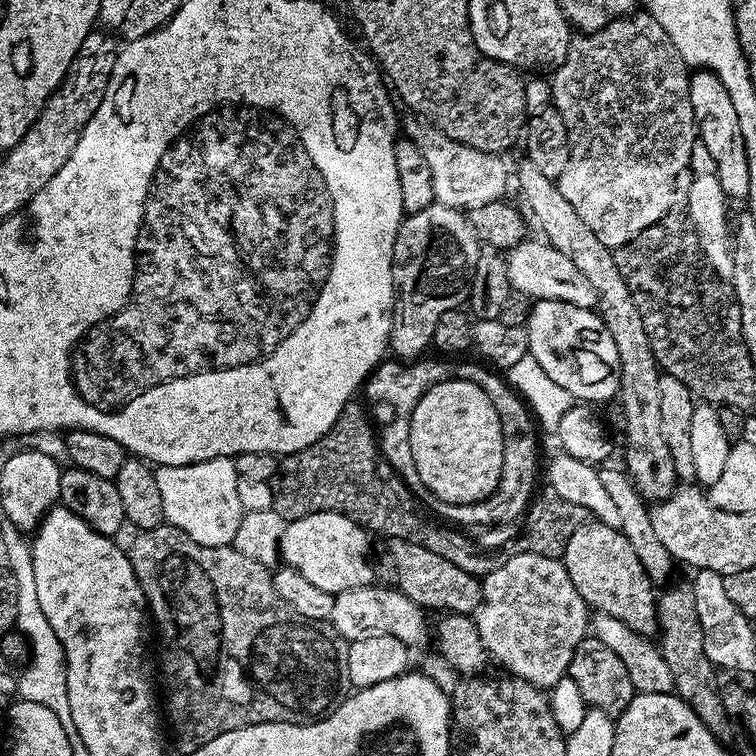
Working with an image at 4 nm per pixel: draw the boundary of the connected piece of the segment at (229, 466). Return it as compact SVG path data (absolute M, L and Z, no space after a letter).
M215 456L197 464L183 464L182 466L162 464L155 469L155 473L158 478L158 490L162 494L162 510L167 523L173 524L178 530L185 532L190 540L202 546L227 548L235 541L245 510L242 502L238 500L240 476L236 473L233 457Z

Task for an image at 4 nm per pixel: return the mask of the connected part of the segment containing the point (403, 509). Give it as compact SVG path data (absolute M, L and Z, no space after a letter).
M349 402L344 407L334 426L330 426L330 430L326 430L326 434L322 434L318 442L297 452L287 453L279 461L276 477L270 484L273 490L272 511L286 522L306 518L306 514L337 512L358 522L363 528L367 528L369 533L376 535L377 532L378 535L384 536L383 538L421 544L426 546L426 550L437 554L440 552L440 544L444 544L444 526L431 519L424 520L425 513L418 507L416 497L403 481L393 476L390 462L381 454L378 432L375 427L372 429L372 420L368 417L367 410L356 403Z

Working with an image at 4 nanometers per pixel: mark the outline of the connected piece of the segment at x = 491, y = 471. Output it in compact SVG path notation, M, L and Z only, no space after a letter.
M439 380L434 386L430 386L430 390L426 390L426 394L422 394L422 398L418 398L418 406L414 406L414 414L410 418L410 454L414 454L414 466L418 470L418 478L422 478L426 490L430 490L430 494L435 499L442 503L473 504L494 494L494 490L502 478L503 453L502 422L498 418L498 410L494 410L494 402L490 402L490 394L486 394L486 390L482 390L482 386L469 380Z

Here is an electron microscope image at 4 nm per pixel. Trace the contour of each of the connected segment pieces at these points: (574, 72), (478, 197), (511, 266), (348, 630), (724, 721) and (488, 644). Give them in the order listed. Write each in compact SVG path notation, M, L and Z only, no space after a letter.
M627 14L615 18L597 32L573 35L572 44L566 54L566 62L562 62L562 66L555 68L550 76L550 100L562 114L564 121L568 123L568 143L572 146L570 162L566 166L566 170L562 170L558 181L560 189L566 202L570 202L570 206L574 206L576 213L582 217L582 222L586 222L586 226L590 226L590 230L594 230L595 236L607 248L613 250L629 243L647 227L654 226L673 208L672 195L676 192L676 179L679 178L680 171L688 168L690 154L698 142L696 119L694 110L690 106L690 86L688 85L690 68L684 63L682 55L674 46L670 34L666 34L664 27L654 17L647 14L636 15Z
M427 123L412 124L407 135L422 150L426 164L430 166L430 174L434 182L435 203L461 210L471 210L478 206L486 206L486 202L505 199L504 191L510 184L510 168L503 164L501 157L494 152L474 150L462 142L454 142L446 134Z
M526 238L520 244L507 249L508 277L513 289L525 292L533 301L561 300L574 306L595 309L598 301L594 294L594 286L590 286L586 274L582 274L582 270L578 270L578 266L574 266L574 262L566 258L566 254L562 254L543 239L540 240Z
M371 583L361 588L348 588L344 592L335 593L336 601L330 623L335 626L340 636L349 642L375 636L389 636L398 638L409 646L424 644L430 640L430 624L424 621L425 609L419 608L395 586L376 587L375 583Z
M688 586L672 587L665 587L656 601L660 653L666 658L666 666L670 666L675 695L681 696L690 710L694 710L694 714L702 718L710 734L714 734L721 742L727 741L732 728L734 732L734 724L724 709L722 687L720 688L720 680L716 677L718 669L710 662L710 658L706 658L706 642L702 638L702 622L698 622L698 606L694 606L694 594Z
M536 552L519 553L517 556L510 558L504 566L494 570L493 573L483 577L482 580L482 599L480 607L474 613L476 629L480 635L480 641L484 644L485 653L489 657L492 656L500 664L505 664L507 671L520 679L530 682L535 688L545 690L555 689L556 684L568 676L568 667L574 658L574 650L584 641L585 636L590 632L590 609L588 603L582 598L582 594L578 594L578 590L574 590L574 582L570 582L570 574L566 570L563 559L554 557L543 557L542 554Z

